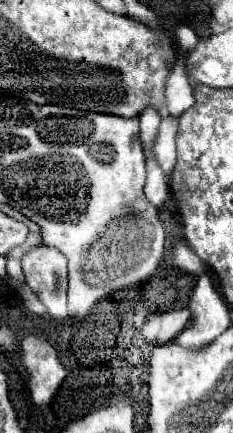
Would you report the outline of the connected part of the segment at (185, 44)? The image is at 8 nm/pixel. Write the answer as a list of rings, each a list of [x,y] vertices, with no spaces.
[[[181,25],[181,27],[177,29],[175,37],[177,37],[177,43],[179,43],[185,51],[193,49],[193,47],[195,47],[195,43],[197,43],[197,35],[195,35],[195,31],[193,31],[193,29],[189,29],[187,25]]]

